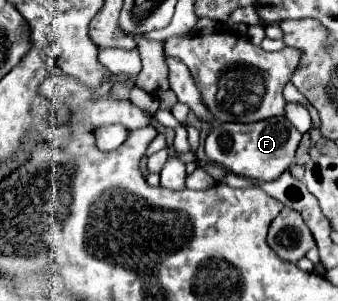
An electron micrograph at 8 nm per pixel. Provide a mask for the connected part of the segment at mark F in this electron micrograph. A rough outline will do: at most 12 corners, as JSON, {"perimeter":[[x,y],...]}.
{"perimeter":[[286,117],[220,123],[206,155],[264,183],[292,165],[300,131]]}

